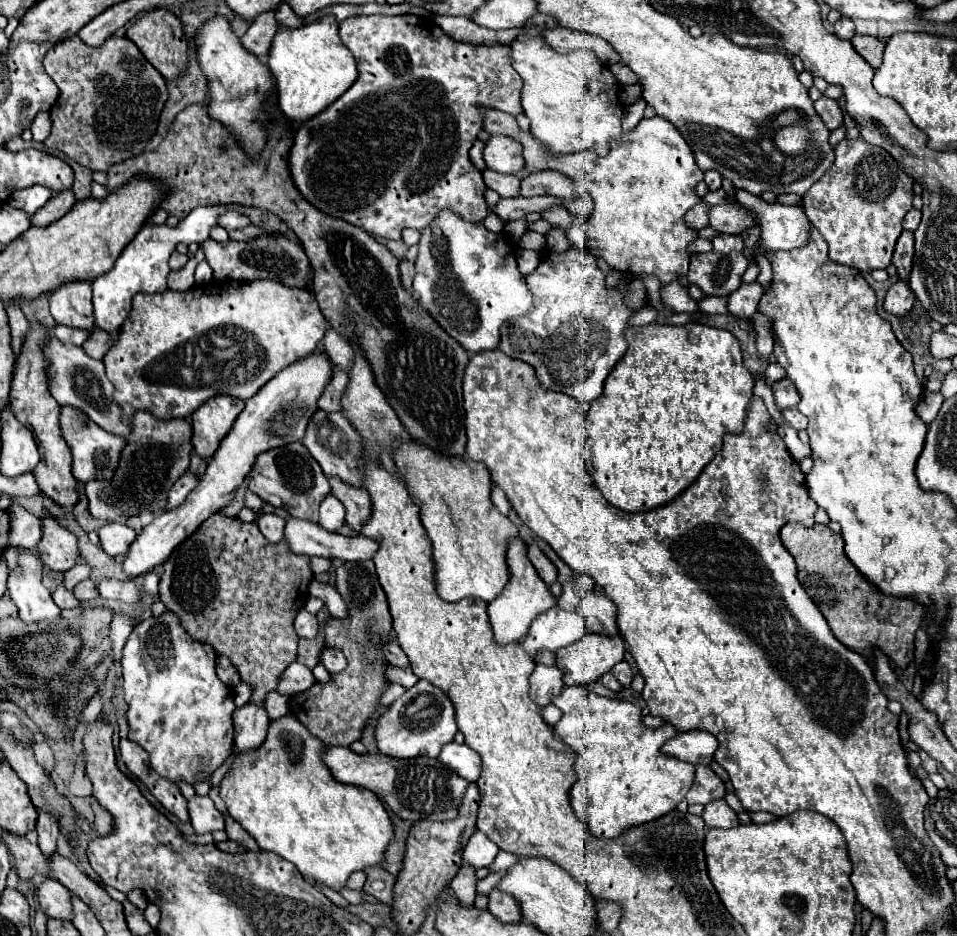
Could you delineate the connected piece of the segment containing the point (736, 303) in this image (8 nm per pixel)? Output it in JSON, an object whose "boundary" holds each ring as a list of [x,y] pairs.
{"boundary":[[[754,281],[754,283],[742,283],[734,293],[728,295],[728,309],[736,317],[752,317],[758,309],[760,297],[764,295],[764,287]]]}

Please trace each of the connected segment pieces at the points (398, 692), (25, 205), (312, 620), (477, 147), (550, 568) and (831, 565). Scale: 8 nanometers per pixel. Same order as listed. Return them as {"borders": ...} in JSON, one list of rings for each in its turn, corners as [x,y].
{"borders":[[[[390,683],[386,689],[384,689],[384,693],[382,693],[382,697],[380,697],[380,707],[388,707],[392,701],[396,701],[398,697],[401,697],[404,694],[404,687],[402,685],[398,685],[398,683]]],[[[34,185],[34,187],[12,193],[12,207],[28,215],[34,215],[50,197],[52,197],[50,189],[44,189],[42,185]]],[[[300,609],[296,621],[294,621],[294,629],[298,633],[298,637],[304,637],[304,639],[314,639],[318,635],[318,621],[316,621],[316,615],[308,613],[306,609]]],[[[476,141],[474,145],[472,145],[472,149],[470,149],[470,159],[472,159],[472,163],[480,169],[480,171],[484,171],[486,169],[486,163],[484,163],[484,159],[482,159],[482,149],[484,149],[484,141]]],[[[528,545],[528,557],[530,557],[534,569],[538,571],[540,579],[542,579],[546,585],[556,583],[556,579],[558,579],[558,571],[556,571],[554,563],[552,563],[552,561],[550,561],[550,559],[548,559],[536,545]]],[[[788,523],[782,527],[780,537],[796,559],[798,579],[822,609],[836,639],[866,659],[872,659],[874,649],[880,649],[896,667],[906,669],[914,659],[914,635],[922,625],[926,609],[908,597],[886,597],[872,589],[844,555],[844,539],[830,533],[826,525],[806,529],[800,523]]]]}

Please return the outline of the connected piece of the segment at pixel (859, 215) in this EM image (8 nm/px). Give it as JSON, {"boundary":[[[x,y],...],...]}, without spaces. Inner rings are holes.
{"boundary":[[[844,139],[834,149],[834,165],[820,177],[802,199],[802,207],[828,243],[832,261],[858,271],[886,269],[892,261],[896,239],[902,233],[902,219],[912,209],[912,177],[884,149],[864,139]]]}

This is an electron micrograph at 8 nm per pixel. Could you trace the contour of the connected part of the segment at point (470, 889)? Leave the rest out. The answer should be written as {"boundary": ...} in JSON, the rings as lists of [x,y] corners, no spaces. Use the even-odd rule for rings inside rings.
{"boundary":[[[462,859],[462,869],[458,871],[458,875],[452,879],[450,887],[456,893],[456,897],[464,903],[464,905],[472,905],[474,897],[476,897],[476,869],[470,867],[464,859]]]}

